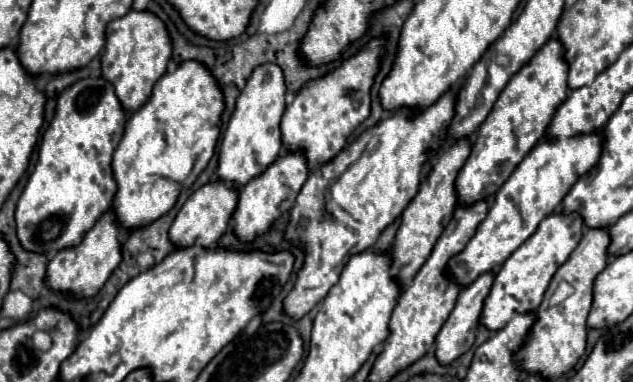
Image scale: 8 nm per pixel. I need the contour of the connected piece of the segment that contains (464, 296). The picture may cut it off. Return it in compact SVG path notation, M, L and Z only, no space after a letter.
M484 272L460 290L454 310L436 336L436 356L442 364L454 362L474 344L480 326L476 324L476 320L480 320L480 304L484 304L484 296L488 296L488 288L492 288L492 276L496 276L496 272Z

